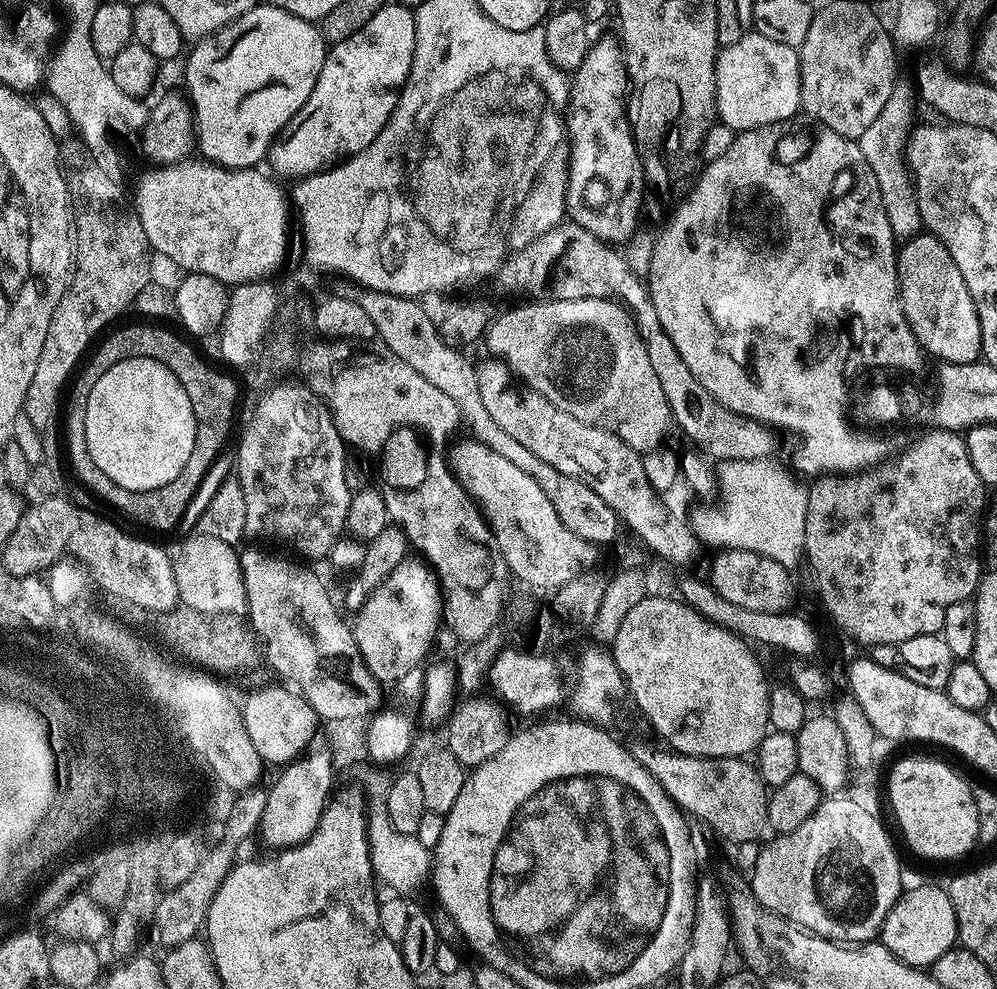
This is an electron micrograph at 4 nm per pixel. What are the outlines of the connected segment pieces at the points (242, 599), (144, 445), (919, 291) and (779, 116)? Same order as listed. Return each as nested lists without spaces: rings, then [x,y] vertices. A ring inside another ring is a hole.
[[[211,534],[190,537],[178,548],[179,560],[174,567],[177,590],[196,608],[225,611],[233,618],[244,618],[248,616],[248,595],[237,549],[232,548],[235,547],[229,541]]]
[[[130,358],[118,362],[118,366],[110,366],[110,370],[102,374],[100,384],[94,384],[93,388],[90,405],[92,456],[98,457],[98,463],[106,466],[108,473],[115,474],[116,480],[129,485],[132,492],[141,492],[154,490],[181,471],[190,455],[193,440],[188,413],[192,403],[170,370],[148,358]]]
[[[917,234],[907,239],[898,252],[900,304],[910,330],[921,349],[945,364],[974,364],[981,359],[980,323],[970,290],[962,282],[962,270],[954,266],[950,250],[937,236]]]
[[[752,30],[745,34],[742,38],[738,38],[732,44],[725,44],[719,49],[716,57],[716,115],[719,123],[730,126],[732,131],[739,134],[741,132],[749,132],[752,128],[760,128],[764,124],[773,124],[775,122],[788,122],[793,119],[792,116],[797,111],[801,111],[800,103],[800,54],[799,51],[790,46],[786,46],[782,42],[774,42],[774,38],[766,38],[760,32]]]

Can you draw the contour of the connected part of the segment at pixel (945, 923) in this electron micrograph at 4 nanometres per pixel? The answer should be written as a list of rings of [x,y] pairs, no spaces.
[[[932,884],[905,887],[890,914],[886,914],[886,922],[880,927],[878,940],[904,964],[909,964],[911,968],[927,969],[958,944],[956,911],[947,891],[943,887],[935,888]]]

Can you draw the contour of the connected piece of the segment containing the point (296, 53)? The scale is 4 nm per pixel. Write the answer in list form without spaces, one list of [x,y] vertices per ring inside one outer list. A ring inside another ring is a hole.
[[[264,2],[261,8],[260,5],[254,6],[248,12],[243,12],[227,28],[220,29],[215,36],[199,41],[193,48],[196,49],[192,53],[190,53],[191,51],[187,53],[189,56],[188,65],[184,68],[184,80],[188,83],[186,92],[194,107],[199,155],[209,162],[223,165],[224,168],[256,168],[259,165],[259,160],[263,161],[267,157],[268,147],[272,145],[272,141],[275,140],[279,132],[288,125],[290,118],[294,118],[294,114],[298,114],[298,110],[302,110],[306,98],[310,98],[310,90],[314,90],[314,86],[318,82],[326,55],[326,41],[320,35],[319,27],[313,21],[303,20],[286,10],[273,8],[271,3]]]

